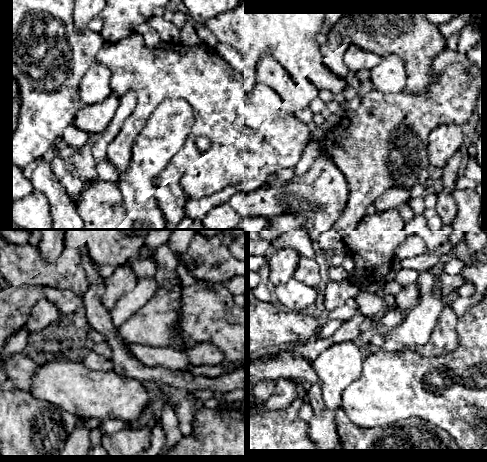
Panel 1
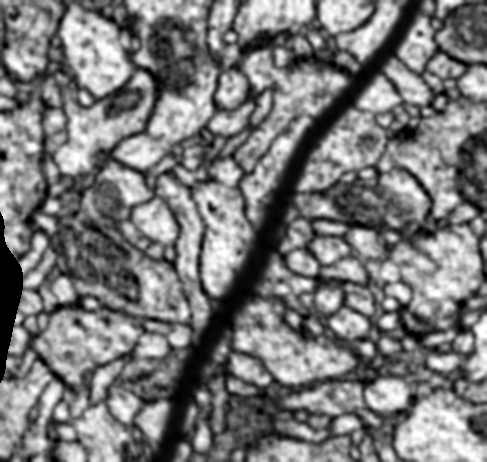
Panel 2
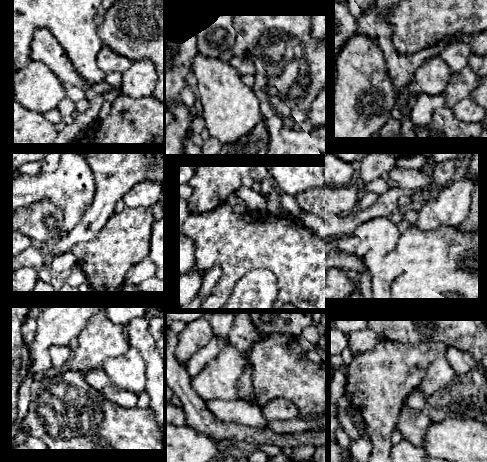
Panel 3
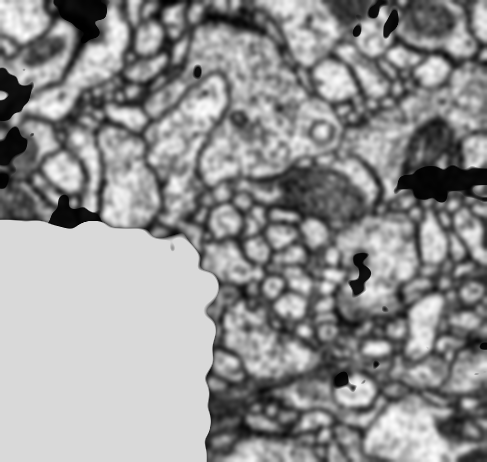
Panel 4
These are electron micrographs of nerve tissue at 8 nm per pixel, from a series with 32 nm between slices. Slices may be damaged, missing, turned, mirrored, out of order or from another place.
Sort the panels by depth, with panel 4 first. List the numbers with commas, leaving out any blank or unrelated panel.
4, 2, 1, 3

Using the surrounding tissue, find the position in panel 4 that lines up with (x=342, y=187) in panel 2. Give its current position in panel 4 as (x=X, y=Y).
(x=294, y=174)

